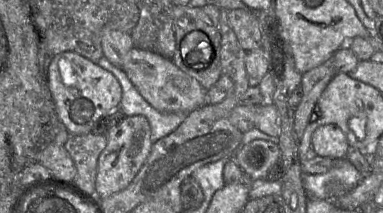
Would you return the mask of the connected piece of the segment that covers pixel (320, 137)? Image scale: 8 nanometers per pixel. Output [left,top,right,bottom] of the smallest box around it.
[311,124,351,159]

